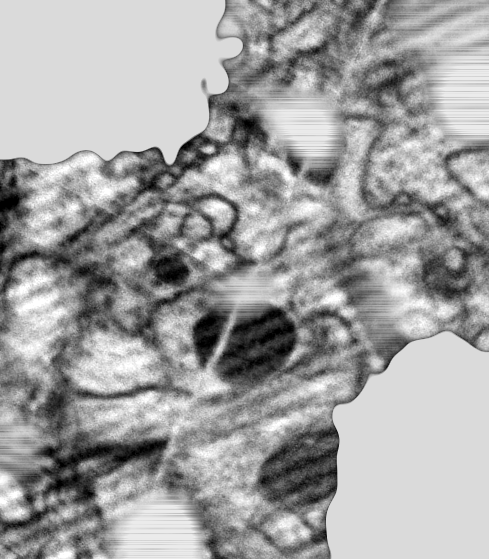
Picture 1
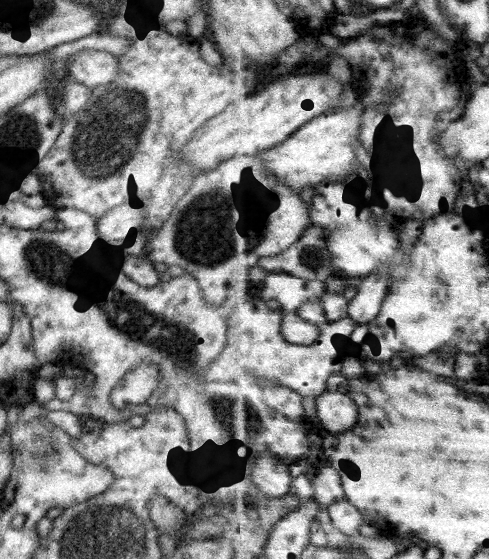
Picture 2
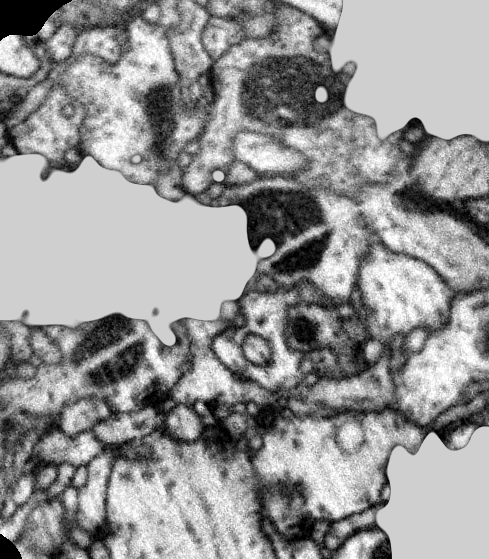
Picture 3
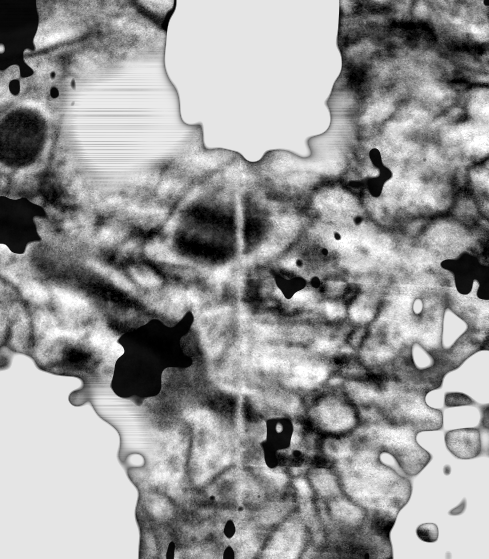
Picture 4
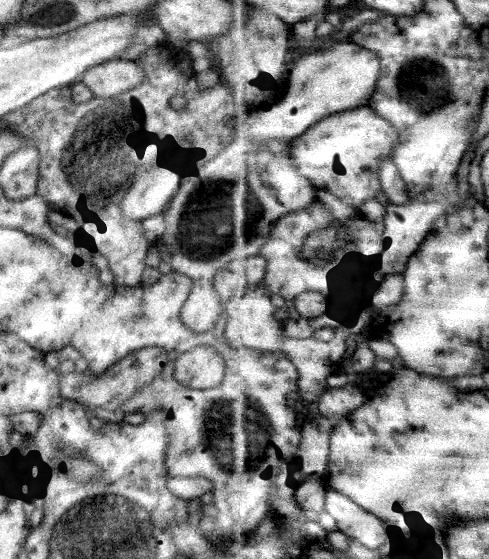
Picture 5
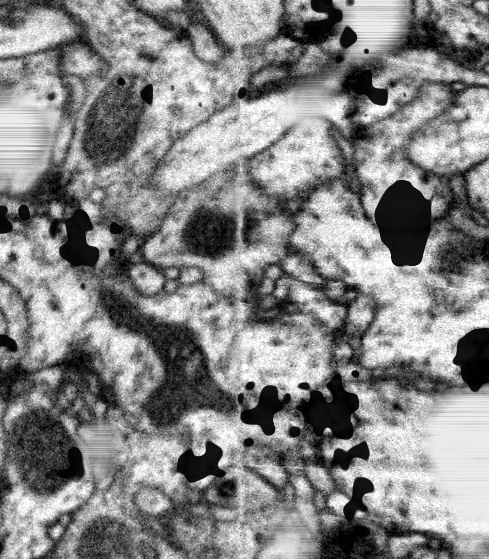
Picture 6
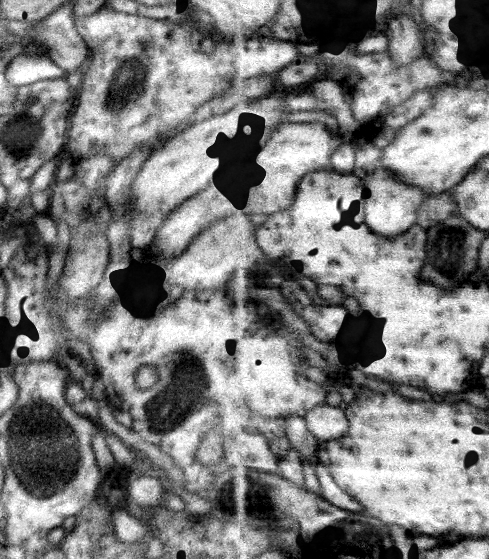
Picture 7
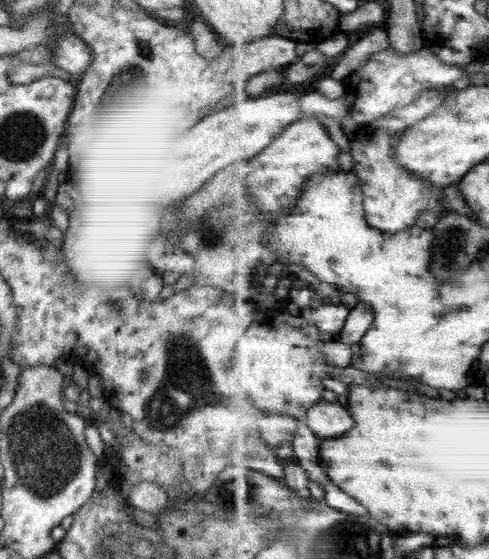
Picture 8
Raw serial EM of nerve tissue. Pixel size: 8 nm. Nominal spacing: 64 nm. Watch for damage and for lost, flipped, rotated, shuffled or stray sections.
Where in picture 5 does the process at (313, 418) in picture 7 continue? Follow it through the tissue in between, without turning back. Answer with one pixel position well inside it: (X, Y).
(339, 403)

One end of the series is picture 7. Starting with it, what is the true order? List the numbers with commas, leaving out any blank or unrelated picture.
7, 8, 6, 4, 2, 1, 3, 5

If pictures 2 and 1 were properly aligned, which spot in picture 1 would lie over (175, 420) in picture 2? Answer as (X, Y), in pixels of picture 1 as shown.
(367, 182)

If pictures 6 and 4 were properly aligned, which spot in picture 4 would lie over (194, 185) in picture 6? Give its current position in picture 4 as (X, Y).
(194, 185)

